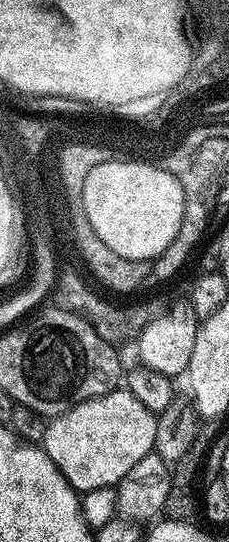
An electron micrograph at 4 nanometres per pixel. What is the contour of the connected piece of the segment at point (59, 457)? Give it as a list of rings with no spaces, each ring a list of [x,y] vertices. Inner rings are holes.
[[[115,389],[106,395],[75,403],[63,415],[53,416],[46,424],[40,443],[74,490],[85,493],[121,483],[140,457],[154,451],[157,428],[155,412],[136,401],[130,391]]]

